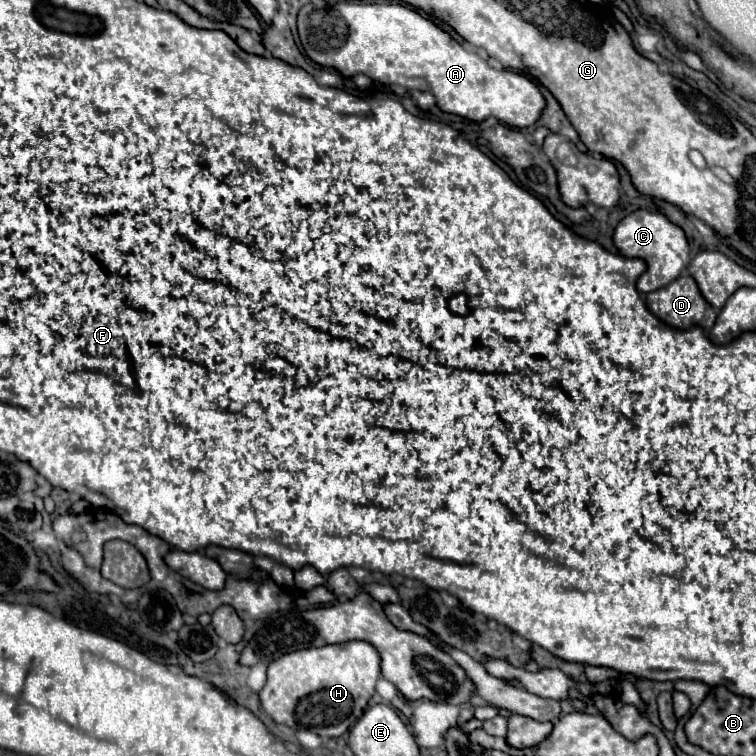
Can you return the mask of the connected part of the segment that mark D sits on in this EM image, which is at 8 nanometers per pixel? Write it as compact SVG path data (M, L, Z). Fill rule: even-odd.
M688 274L676 278L664 288L648 292L646 304L656 318L680 330L702 324L706 312L708 330L714 326L716 320L716 308L706 302L706 298L698 290L696 280Z

